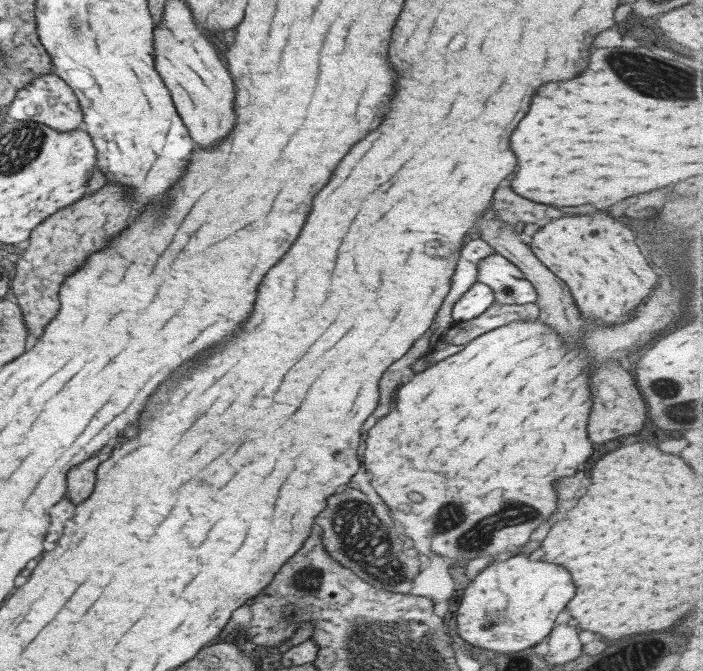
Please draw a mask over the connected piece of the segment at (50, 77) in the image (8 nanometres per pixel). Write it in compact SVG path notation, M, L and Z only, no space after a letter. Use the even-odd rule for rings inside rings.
M53 72L42 74L32 80L25 88L17 91L11 104L5 108L5 114L14 121L31 121L43 124L57 132L69 132L83 129L83 118L74 92Z

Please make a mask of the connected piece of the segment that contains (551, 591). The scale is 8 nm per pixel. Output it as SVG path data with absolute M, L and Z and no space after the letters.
M517 554L487 566L463 591L455 612L459 638L482 650L509 654L535 646L548 636L557 614L575 594L575 586L563 568Z

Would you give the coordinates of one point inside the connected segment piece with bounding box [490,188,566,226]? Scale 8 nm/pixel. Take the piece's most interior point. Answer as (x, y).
(508, 207)

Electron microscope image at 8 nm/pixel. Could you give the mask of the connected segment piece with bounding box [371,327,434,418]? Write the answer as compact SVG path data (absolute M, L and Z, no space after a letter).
M429 327L401 358L391 363L389 368L383 372L383 376L379 380L379 404L371 416L381 418L393 408L395 391L414 375L410 368L417 359L425 355L433 329L433 327Z

